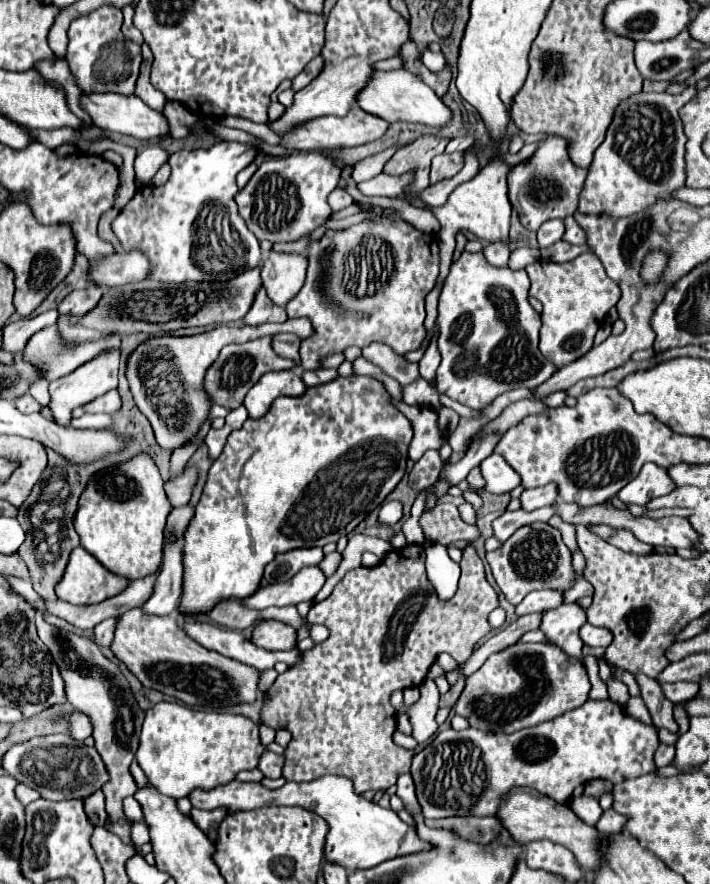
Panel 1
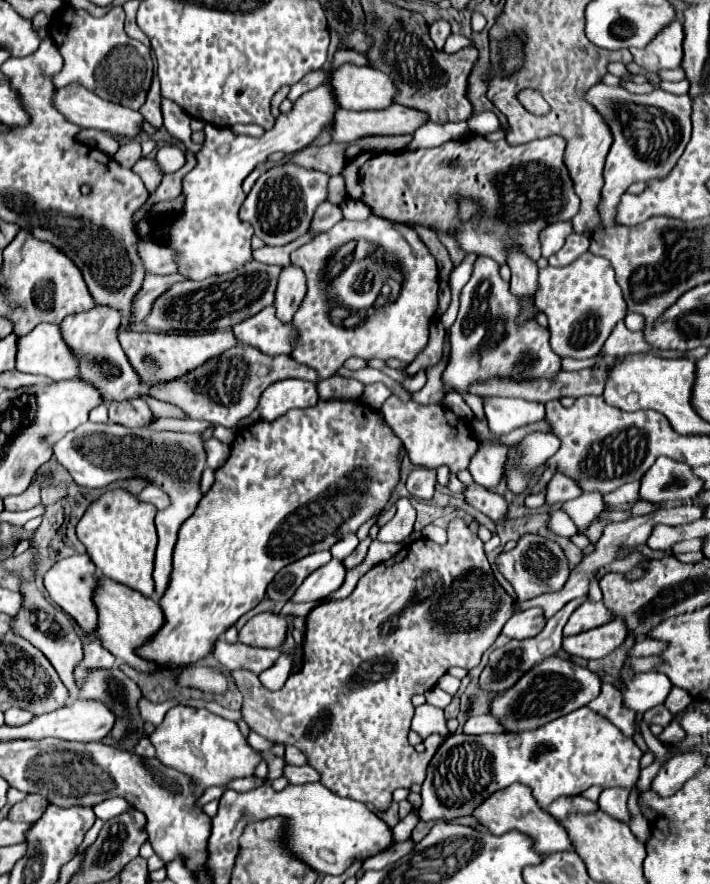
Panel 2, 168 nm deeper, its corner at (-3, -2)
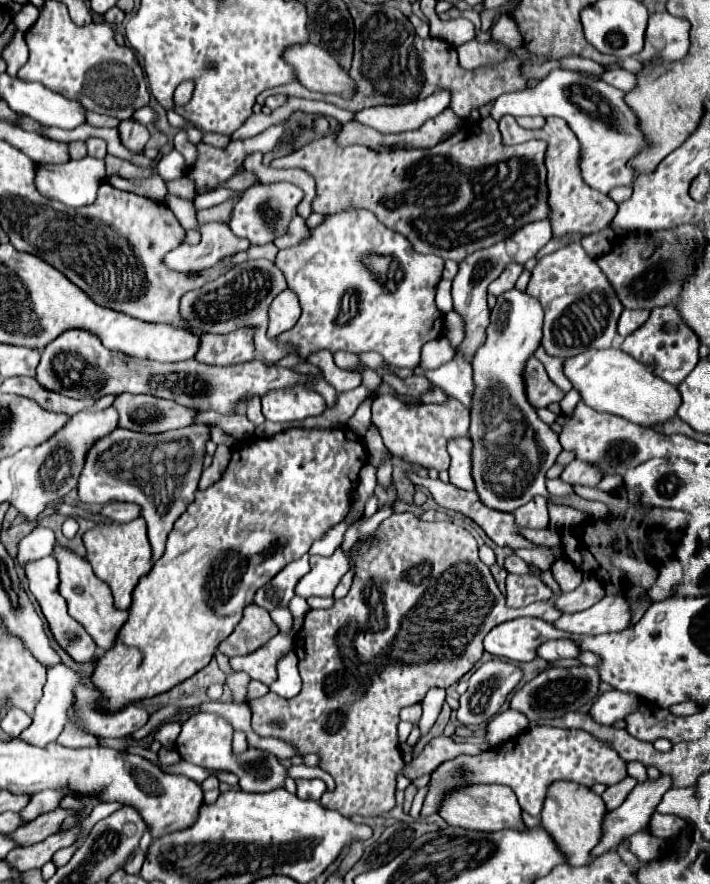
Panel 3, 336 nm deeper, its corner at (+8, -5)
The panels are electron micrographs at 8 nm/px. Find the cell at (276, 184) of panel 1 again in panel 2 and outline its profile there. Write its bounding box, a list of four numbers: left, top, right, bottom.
[240,161,328,245]

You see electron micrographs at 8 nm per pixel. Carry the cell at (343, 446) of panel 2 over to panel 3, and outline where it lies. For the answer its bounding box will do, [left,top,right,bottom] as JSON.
[91,428,367,712]

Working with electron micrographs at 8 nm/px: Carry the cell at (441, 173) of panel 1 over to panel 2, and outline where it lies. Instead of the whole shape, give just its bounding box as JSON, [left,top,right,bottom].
[344,135,580,263]

